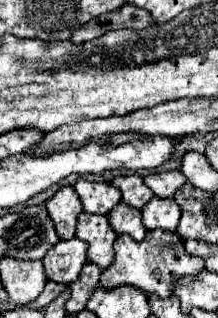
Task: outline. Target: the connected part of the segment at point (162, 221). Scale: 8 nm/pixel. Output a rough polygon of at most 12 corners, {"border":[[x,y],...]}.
{"border":[[152,197],[140,209],[146,229],[176,231],[178,203]]}

